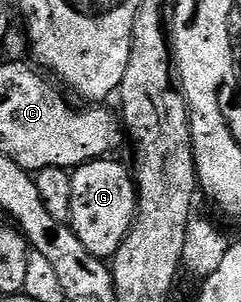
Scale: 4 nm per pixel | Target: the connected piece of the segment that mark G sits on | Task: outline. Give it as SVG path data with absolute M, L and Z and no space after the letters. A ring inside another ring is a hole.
M119 159L87 161L71 173L70 227L90 255L102 259L114 257L121 243L125 243L131 224L135 222L135 213L139 210L139 192L135 189L132 170L115 160Z

